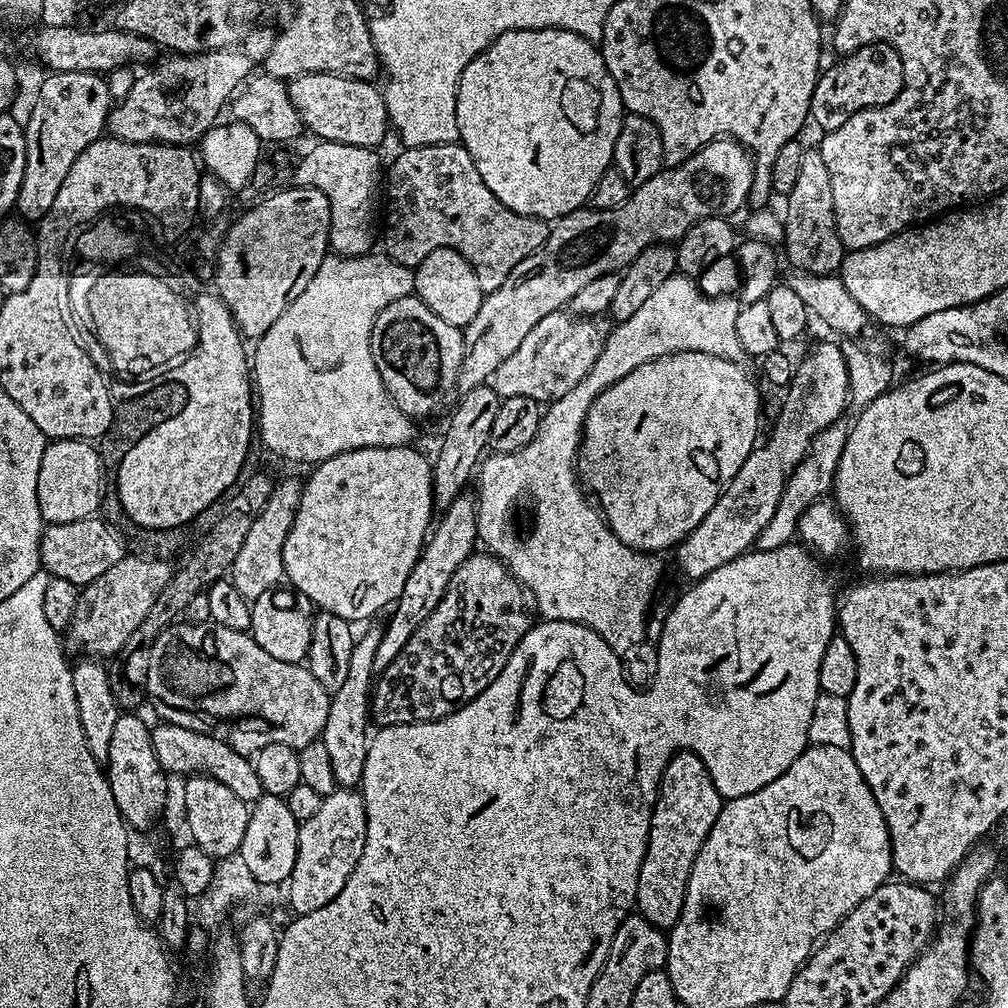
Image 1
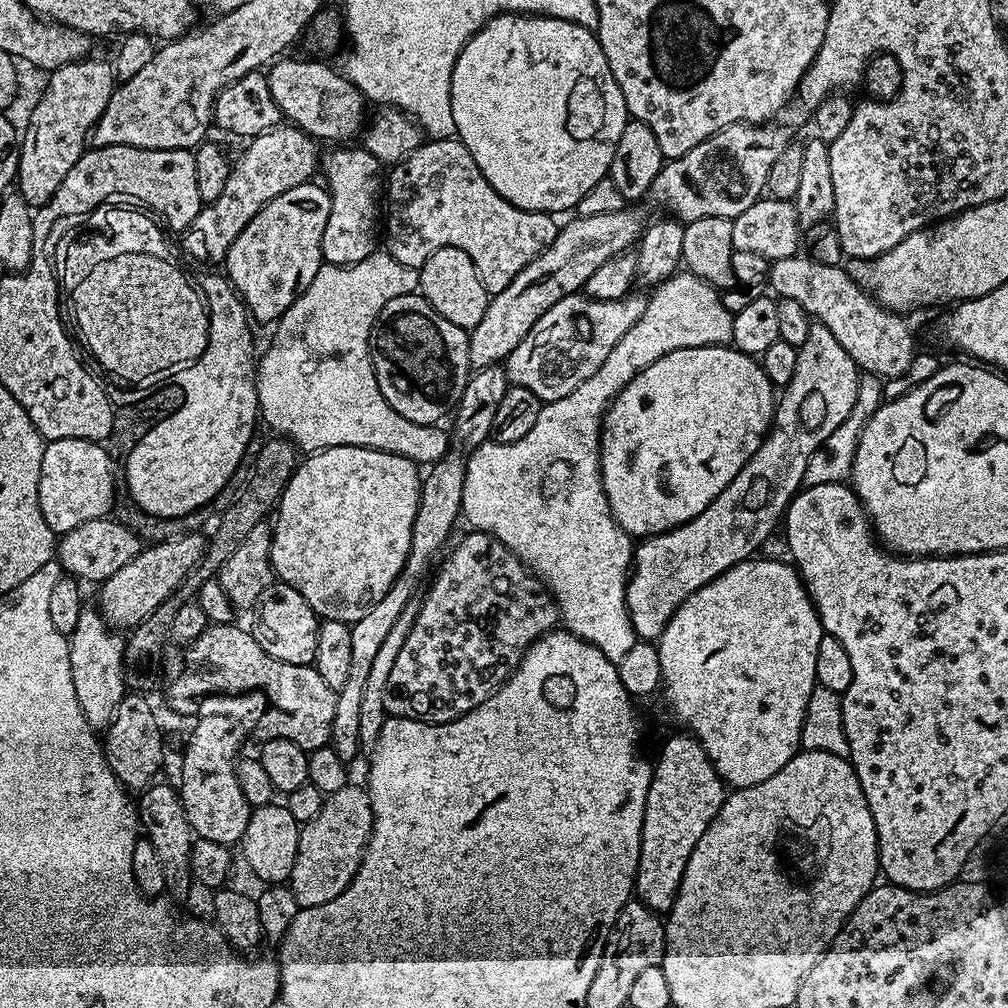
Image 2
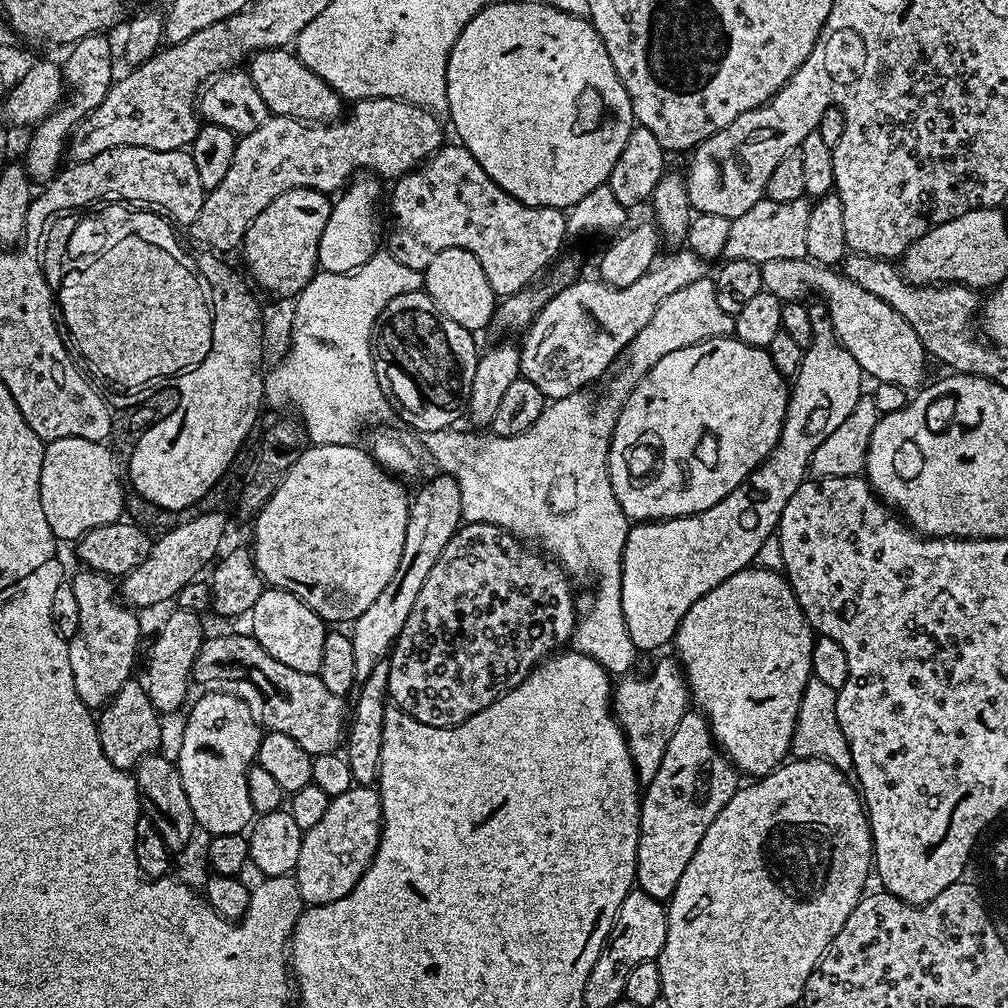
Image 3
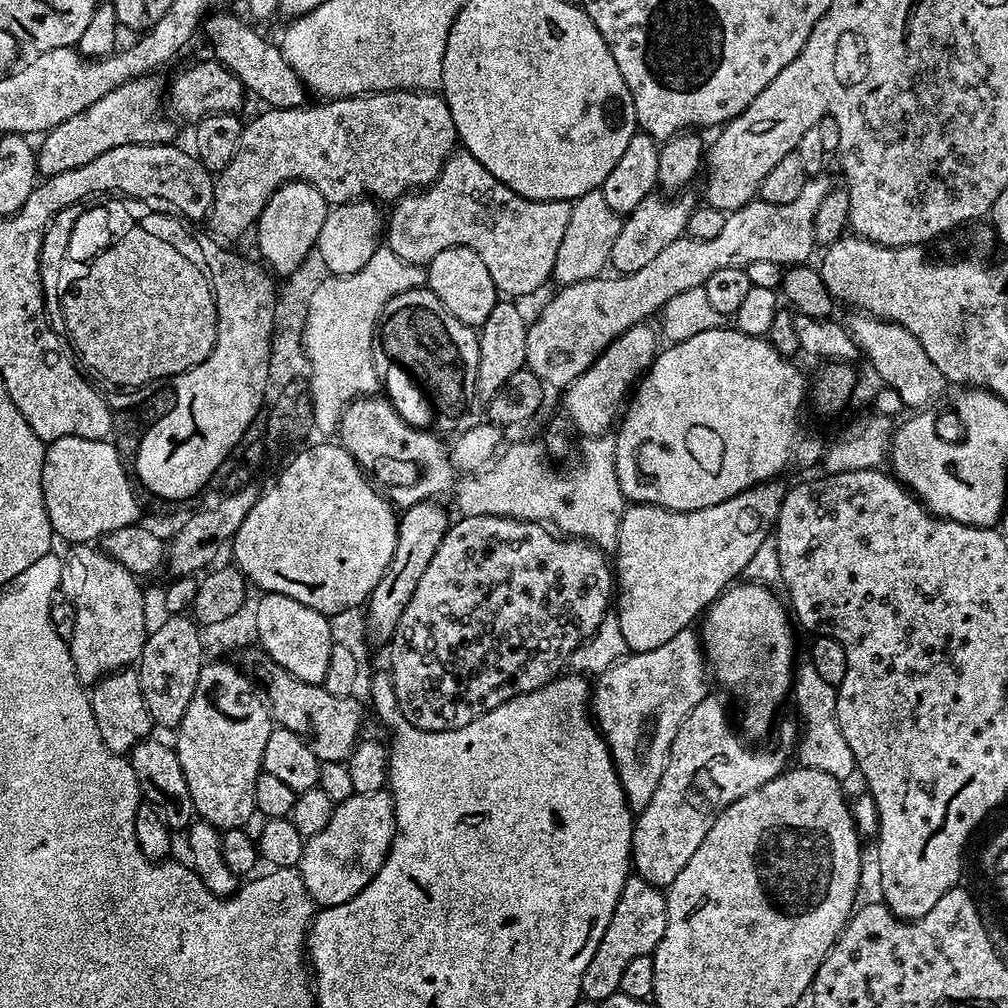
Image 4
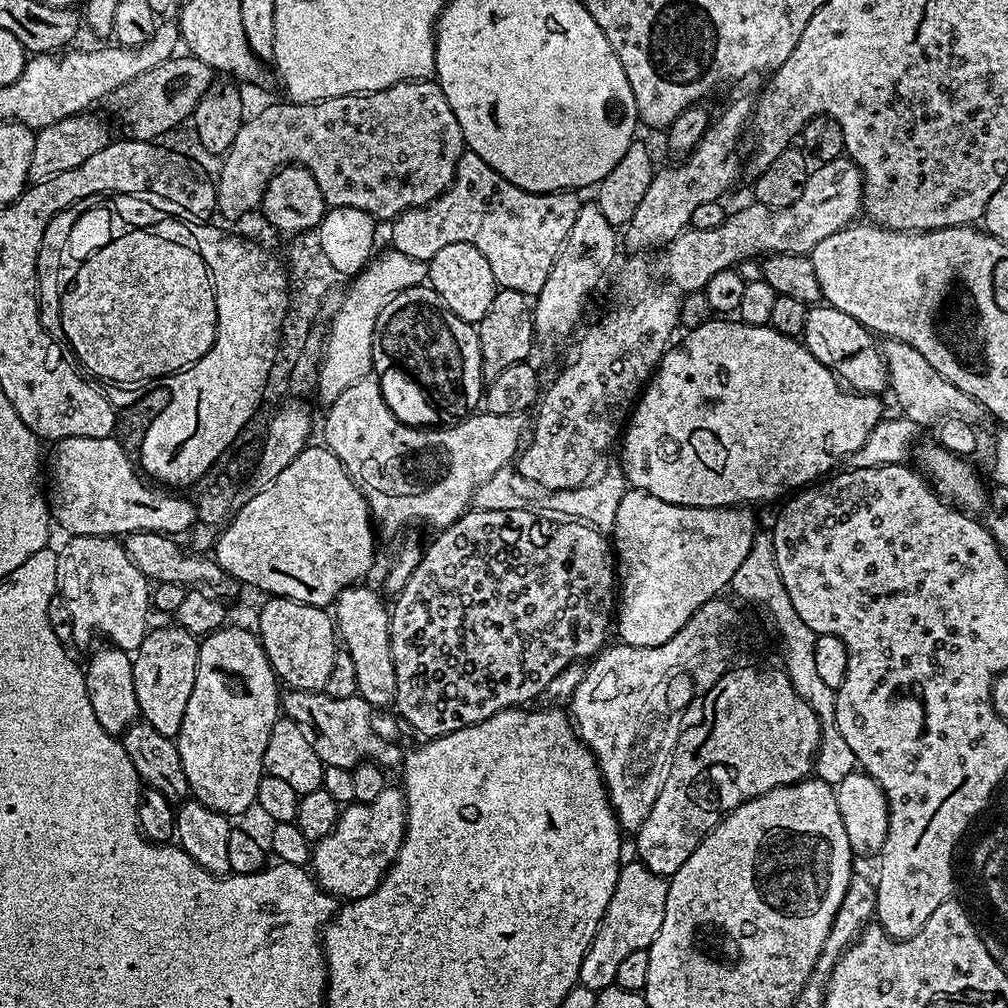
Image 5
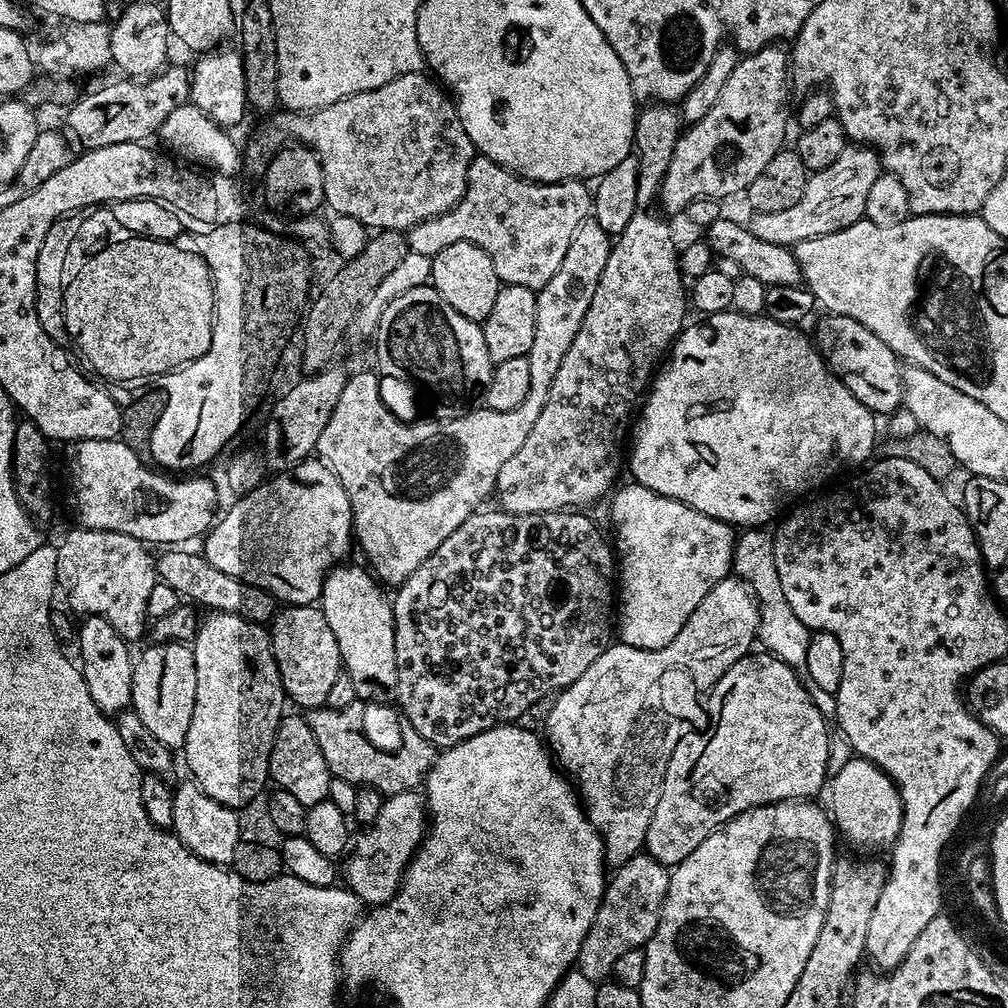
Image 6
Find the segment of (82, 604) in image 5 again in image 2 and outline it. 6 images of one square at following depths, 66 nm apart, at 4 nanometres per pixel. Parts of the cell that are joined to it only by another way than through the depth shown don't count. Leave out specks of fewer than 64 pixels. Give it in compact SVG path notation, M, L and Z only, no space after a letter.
M86 606L78 626L74 626L68 641L70 650L70 678L74 678L74 694L78 694L78 706L93 730L107 729L118 706L126 695L124 683L125 637L113 630L95 607Z

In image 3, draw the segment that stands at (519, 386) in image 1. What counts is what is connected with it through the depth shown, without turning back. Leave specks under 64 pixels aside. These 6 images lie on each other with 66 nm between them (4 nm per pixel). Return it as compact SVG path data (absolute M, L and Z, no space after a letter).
M672 250L667 254L669 256L665 260L663 257L645 276L638 278L638 282L625 288L611 288L609 284L596 278L580 278L552 296L548 305L537 314L523 333L524 344L519 345L521 377L534 382L534 386L538 386L538 390L542 390L549 401L587 389L591 380L599 381L617 363L624 347L635 338L638 330L642 330L642 326L646 326L646 322L654 318L654 310L658 310L658 306L662 306L662 302L666 302L666 298L670 298L674 290L705 279L706 261L698 254L687 250Z

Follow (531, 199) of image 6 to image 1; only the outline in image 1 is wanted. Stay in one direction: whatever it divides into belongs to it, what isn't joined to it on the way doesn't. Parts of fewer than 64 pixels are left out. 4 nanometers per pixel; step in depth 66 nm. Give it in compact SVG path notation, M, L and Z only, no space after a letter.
M431 144L417 148L404 148L396 156L396 161L386 168L386 199L382 204L382 240L383 251L392 260L402 266L415 269L417 264L439 248L458 250L466 262L478 274L478 286L484 293L498 290L506 278L510 278L510 270L518 266L534 250L538 250L546 242L550 224L547 220L539 220L526 214L518 214L510 210L482 182L482 174L478 174L478 166L474 158L465 150L463 144Z

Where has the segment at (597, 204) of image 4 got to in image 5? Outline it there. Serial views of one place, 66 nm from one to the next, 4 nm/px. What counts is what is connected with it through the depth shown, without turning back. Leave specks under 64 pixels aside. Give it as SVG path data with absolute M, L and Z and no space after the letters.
M594 202L581 203L578 218L574 218L574 226L570 226L570 234L558 254L554 258L554 266L550 270L550 278L542 290L534 297L532 308L532 329L536 331L535 347L544 352L552 352L572 332L576 319L584 310L588 295L604 280L604 275L612 268L616 260L616 244L618 248L618 230L610 222L606 222L602 210Z

